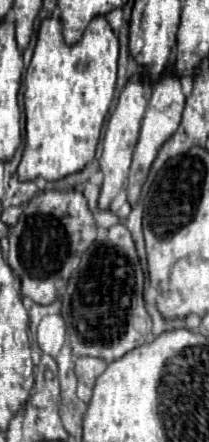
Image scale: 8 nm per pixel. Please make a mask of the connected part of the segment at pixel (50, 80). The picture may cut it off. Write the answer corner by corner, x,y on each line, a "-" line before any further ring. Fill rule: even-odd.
96,16
84,30
82,40
76,46
68,46
62,38
62,24
58,18
44,18
38,30
32,62
26,72
24,112
26,112
26,144
22,162
18,166
20,180
44,178
46,182
62,180
74,172
80,172
96,154
100,130
110,110
116,86
116,62
118,62
118,38
112,32
104,16

